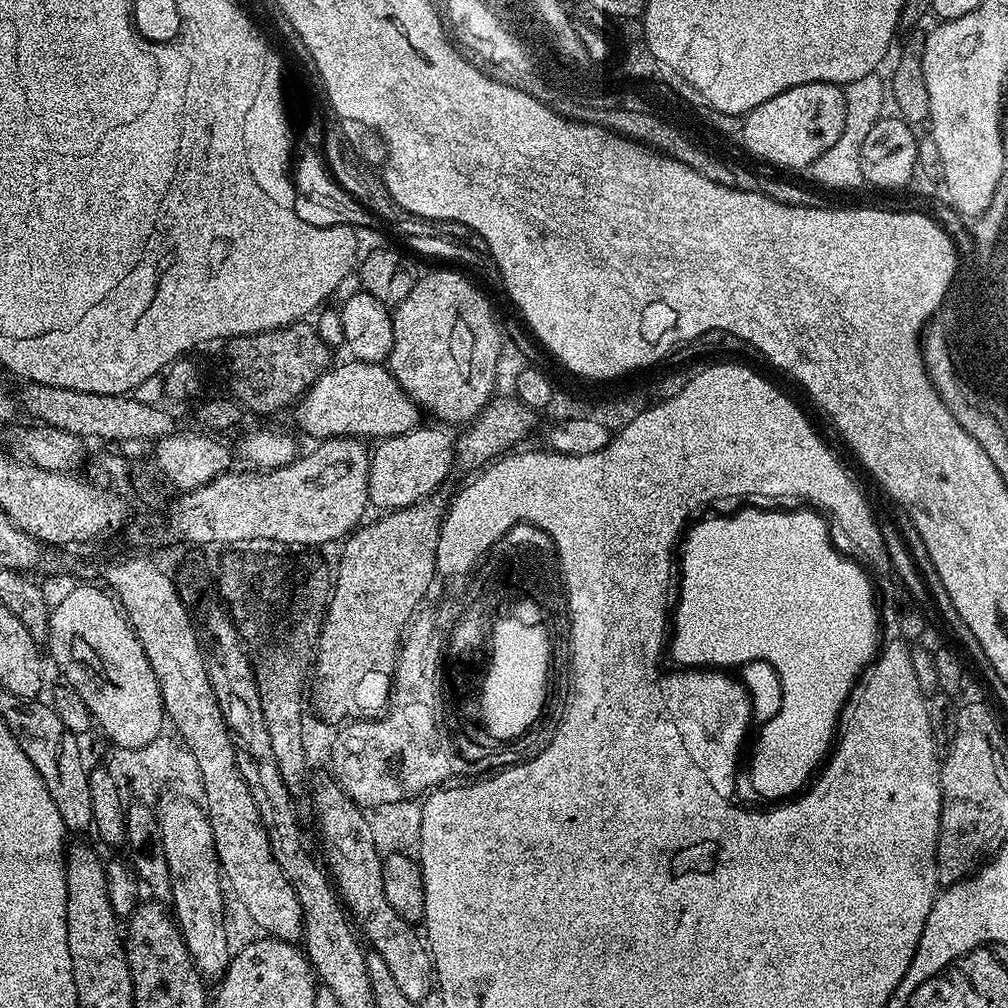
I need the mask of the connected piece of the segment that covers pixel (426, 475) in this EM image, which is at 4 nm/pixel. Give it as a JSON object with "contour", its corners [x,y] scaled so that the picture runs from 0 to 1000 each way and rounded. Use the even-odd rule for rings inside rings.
{"contour":[[[418,423],[403,431],[387,433],[368,445],[365,458],[365,498],[373,506],[392,506],[414,500],[416,496],[424,496],[430,488],[436,485],[439,476],[445,475],[450,468],[450,437],[443,433],[441,426],[437,423],[424,425]]]}

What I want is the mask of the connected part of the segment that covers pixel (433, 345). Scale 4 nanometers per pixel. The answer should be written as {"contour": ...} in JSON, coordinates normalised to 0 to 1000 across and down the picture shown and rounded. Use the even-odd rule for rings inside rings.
{"contour":[[[424,270],[418,273],[417,278],[411,284],[411,288],[407,288],[407,292],[403,292],[403,296],[397,302],[392,303],[389,310],[389,322],[391,323],[391,343],[387,347],[383,358],[383,364],[388,369],[389,374],[395,379],[395,383],[399,383],[399,387],[403,387],[403,391],[414,401],[422,410],[425,409],[429,413],[434,413],[436,420],[440,423],[444,421],[456,421],[455,423],[463,423],[471,417],[474,410],[484,402],[490,390],[493,388],[492,368],[494,367],[495,349],[498,347],[498,341],[502,337],[501,331],[496,330],[496,321],[492,318],[492,310],[488,307],[488,302],[459,274],[456,270]]]}

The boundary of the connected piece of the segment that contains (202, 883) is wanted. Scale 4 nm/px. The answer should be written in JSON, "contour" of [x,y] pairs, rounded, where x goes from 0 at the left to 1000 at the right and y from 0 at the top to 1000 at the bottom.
{"contour":[[[163,790],[159,794],[159,802],[156,801],[154,807],[155,813],[159,816],[161,840],[164,843],[165,855],[168,856],[169,875],[171,876],[170,904],[173,906],[173,912],[179,921],[181,931],[185,935],[187,944],[194,956],[194,961],[198,963],[199,968],[207,973],[214,974],[221,969],[228,951],[226,921],[222,918],[222,885],[224,889],[224,881],[220,876],[218,852],[212,839],[210,820],[203,803],[195,795],[194,798],[190,794],[186,794],[183,790]]]}

